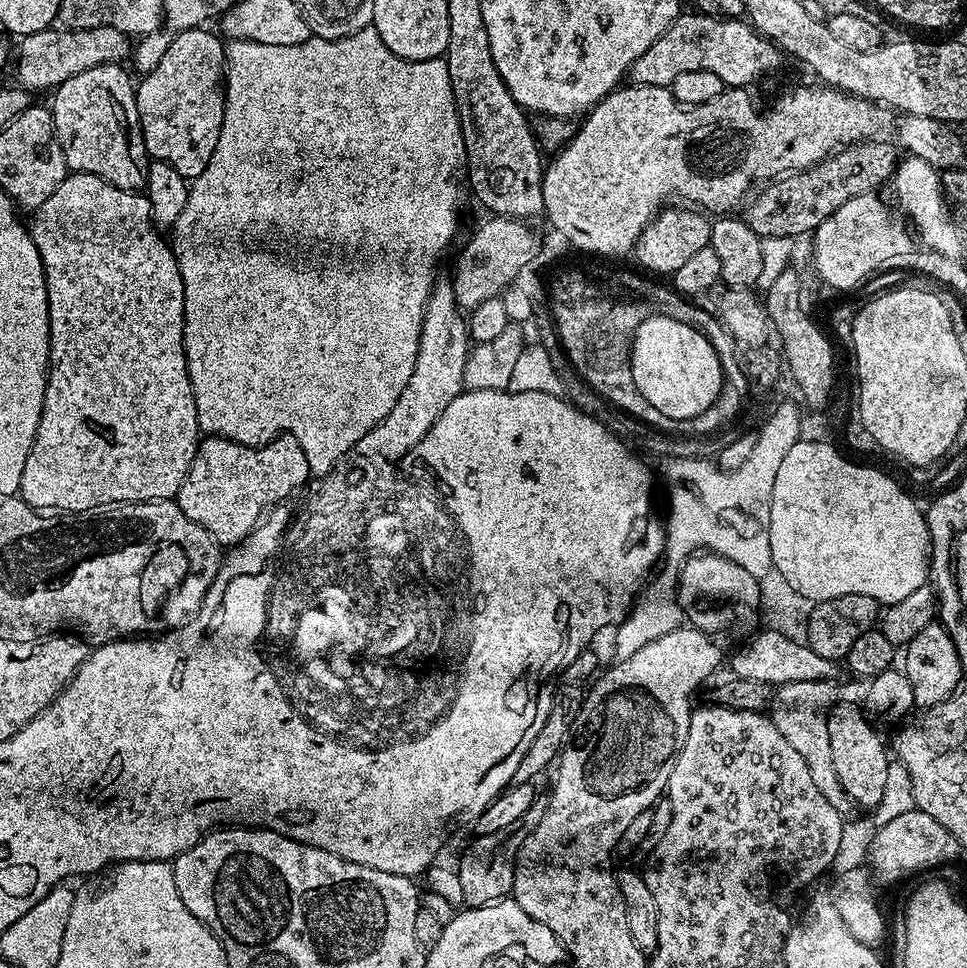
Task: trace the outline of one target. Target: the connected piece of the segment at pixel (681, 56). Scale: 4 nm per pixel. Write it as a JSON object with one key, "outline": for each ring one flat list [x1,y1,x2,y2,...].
{"outline":[[699,10,691,11,681,11,676,21,652,43,650,50,632,63,632,84,666,88,672,85,678,74,686,74,686,70,710,70,710,74,718,74,728,88,744,88,751,80,779,66,782,59,780,49,751,24,740,18,717,18,706,16]]}

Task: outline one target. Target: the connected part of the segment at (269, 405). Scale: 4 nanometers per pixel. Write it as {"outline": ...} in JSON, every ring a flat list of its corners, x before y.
{"outline":[[369,26,369,27,367,27,367,28,363,28,363,30,362,30,362,31,360,31,360,32,354,32,354,33,352,33,352,35,351,35,351,36,343,36,343,37,342,37,342,38,338,38,338,39,337,39,337,40,321,40,321,39,319,39,319,38,313,38,313,39,310,39,310,40,307,40,307,41,306,41,306,42,302,42,302,43,301,43,301,44,299,44,299,45,298,45,298,46,266,46,266,45,265,45,265,44,259,44,259,43,258,43,258,42,254,42,254,41,253,41,253,40,234,40,234,41,231,41,231,43,229,43,229,44,228,44,228,45,227,45,227,48,226,48,226,91,225,91,225,92,224,92,224,117,223,117,223,118,222,118,222,130,221,130,221,131,220,131,220,133,219,133,219,134,218,134,218,146,214,146,214,158,210,158,210,166,206,166,206,170,202,170,202,174,198,174,198,178,197,178,197,179,196,179,196,180,193,180,193,181,191,181,191,184,190,184,190,187,189,187,189,190,188,190,188,197,187,197,187,198,186,198,186,210,182,210,182,214,181,214,181,215,180,215,180,217,179,217,179,218,178,218,178,222,177,222,177,223,176,223,176,225,175,225,175,226,174,226,174,233,175,233,175,232,176,232,176,240,175,240,175,239,174,239,174,251,175,251,175,253,176,253,176,261,177,261,177,262,178,262,178,266,179,266,179,267,180,267,180,273,181,273,181,274,182,274,182,282,183,282,183,283,184,283,184,353,185,353,185,354,186,354,186,362,187,362,187,363,188,363,188,373,189,373,189,374,190,374,190,386,191,386,191,387,192,387,192,389,193,389,193,390,194,390,194,406,195,406,195,407,196,407,196,413,197,413,197,414,198,414,198,426,199,426,199,427,200,427,200,431,201,431,201,433,204,433,204,434,207,434,207,435,209,435,209,436,221,436,221,437,222,437,222,438,226,438,226,439,227,439,227,440,233,440,233,441,234,441,234,442,238,442,238,443,239,443,239,444,245,444,245,445,246,445,246,446,250,446,250,447,251,447,251,448,259,448,259,447,260,447,260,445,261,445,261,444,269,444,269,443,270,443,270,441,271,441,271,440,272,440,272,439,274,439,274,438,275,438,275,436,278,436,278,435,281,435,281,434,287,434,287,435,289,435,289,436,293,436,293,437,294,437,294,438,298,438,298,446,302,446,302,450,306,450,306,462,307,462,307,463,308,463,308,470,309,470,309,473,311,473,311,475,312,475,312,476,313,476,313,477,316,477,316,478,323,478,323,477,325,477,325,476,327,476,327,475,328,475,328,473,329,473,329,472,331,472,331,471,332,471,332,468,333,468,333,467,334,467,334,466,335,466,335,465,336,465,336,464,337,464,337,463,338,463,338,461,340,461,340,460,342,460,342,459,344,459,344,455,345,455,345,454,346,454,346,452,347,452,347,451,348,451,348,450,350,450,350,449,351,449,351,448,352,448,352,447,354,447,354,446,355,446,355,444,356,444,356,443,358,443,358,442,359,442,359,440,361,440,361,438,363,438,363,436,364,436,364,435,365,435,365,434,367,434,367,433,368,433,368,431,369,431,369,430,370,430,370,429,372,429,372,428,373,428,373,427,374,427,374,426,378,426,378,422,382,422,382,421,383,421,383,420,384,420,384,419,385,419,385,418,386,418,386,414,390,414,390,410,394,410,394,402,398,402,398,394,402,394,402,390,406,390,406,382,410,382,410,374,411,374,411,373,412,373,412,371,413,371,413,370,414,370,414,362,415,362,415,361,416,361,416,359,417,359,417,358,418,358,418,342,419,342,419,341,420,341,420,335,421,335,421,334,422,334,422,318,423,318,423,317,424,317,424,307,425,307,425,306,426,306,426,302,427,302,427,301,428,301,428,295,429,295,429,294,431,294,431,292,432,292,432,288,433,288,433,287,434,287,434,285,435,285,435,284,436,284,436,283,437,283,437,282,438,282,438,276,436,276,436,267,438,267,438,266,439,266,439,264,440,264,440,259,442,259,442,258,443,258,443,256,444,256,444,251,446,251,446,250,447,250,447,248,448,248,448,247,450,247,450,246,451,246,451,244,452,244,452,239,454,239,454,238,455,238,455,236,456,236,456,227,458,227,458,226,459,226,459,224,460,224,460,178,461,178,461,182,462,182,462,173,463,173,463,172,464,172,464,171,465,171,465,168,466,168,466,167,465,167,465,153,464,153,464,140,463,140,463,130,462,130,462,129,461,129,461,128,460,128,460,116,459,116,459,114,458,114,458,112,457,112,457,106,456,106,456,100,455,100,455,94,453,94,453,93,452,93,452,88,451,88,451,78,450,78,450,70,449,70,449,69,448,69,448,61,447,61,447,59,445,59,445,57,444,57,444,56,439,56,439,57,438,57,438,58,430,58,430,59,429,59,429,60,403,60,403,59,402,59,402,58,398,58,398,54,394,54,394,53,393,53,393,52,391,52,391,51,390,51,390,50,389,50,389,48,388,48,388,47,387,47,387,46,386,46,386,42,382,42,382,38,381,38,381,37,380,37,380,36,379,36,379,34,377,34,377,32,376,32,376,30,375,30,375,28,373,28,373,27,371,27,371,26]]}

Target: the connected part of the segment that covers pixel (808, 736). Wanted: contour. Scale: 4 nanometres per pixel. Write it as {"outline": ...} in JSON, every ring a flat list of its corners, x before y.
{"outline":[[832,680,818,682,794,682,783,685,775,693,774,703,770,708,770,715,774,726,778,726,778,734,802,754,802,762,810,770,810,778,814,778,814,786,818,786,822,798,834,806,841,814,847,813,850,808,848,795,842,790,838,778,834,774,834,762,830,758,830,734,828,733,828,718,838,703,835,683]]}

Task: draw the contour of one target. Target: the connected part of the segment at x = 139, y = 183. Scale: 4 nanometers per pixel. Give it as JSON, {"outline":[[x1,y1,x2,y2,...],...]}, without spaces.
{"outline":[[119,63,98,65,67,78,51,93,50,111,72,172,94,174,127,192,140,192,146,185,150,157,136,113,134,80,122,68]]}

